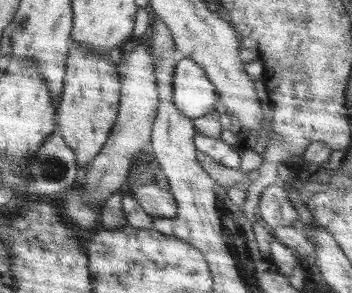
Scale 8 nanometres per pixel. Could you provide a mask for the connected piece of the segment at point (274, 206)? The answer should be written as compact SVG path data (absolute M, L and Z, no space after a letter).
M282 183L269 186L260 195L257 205L258 217L266 221L272 228L278 226L294 226L299 216L290 202Z

